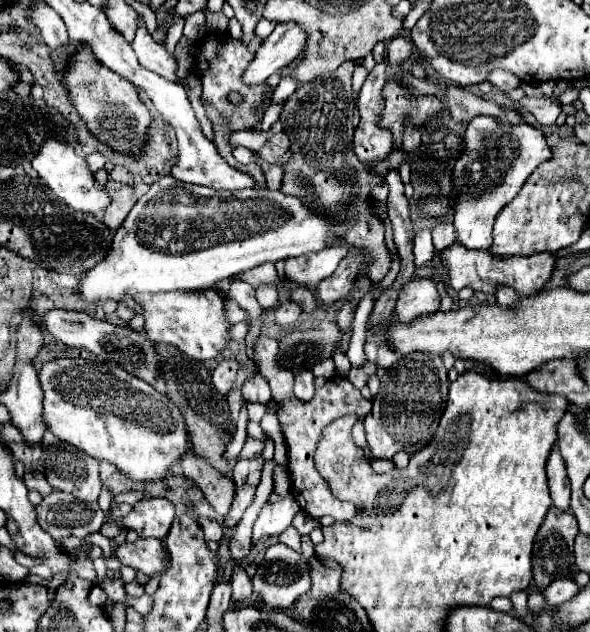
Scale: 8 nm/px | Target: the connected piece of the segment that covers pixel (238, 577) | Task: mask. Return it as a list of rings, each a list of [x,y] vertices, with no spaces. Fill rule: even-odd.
[[[241,566],[233,568],[229,582],[231,582],[231,588],[233,588],[233,602],[241,602],[241,600],[247,600],[251,596],[253,586],[251,586],[247,572]]]

